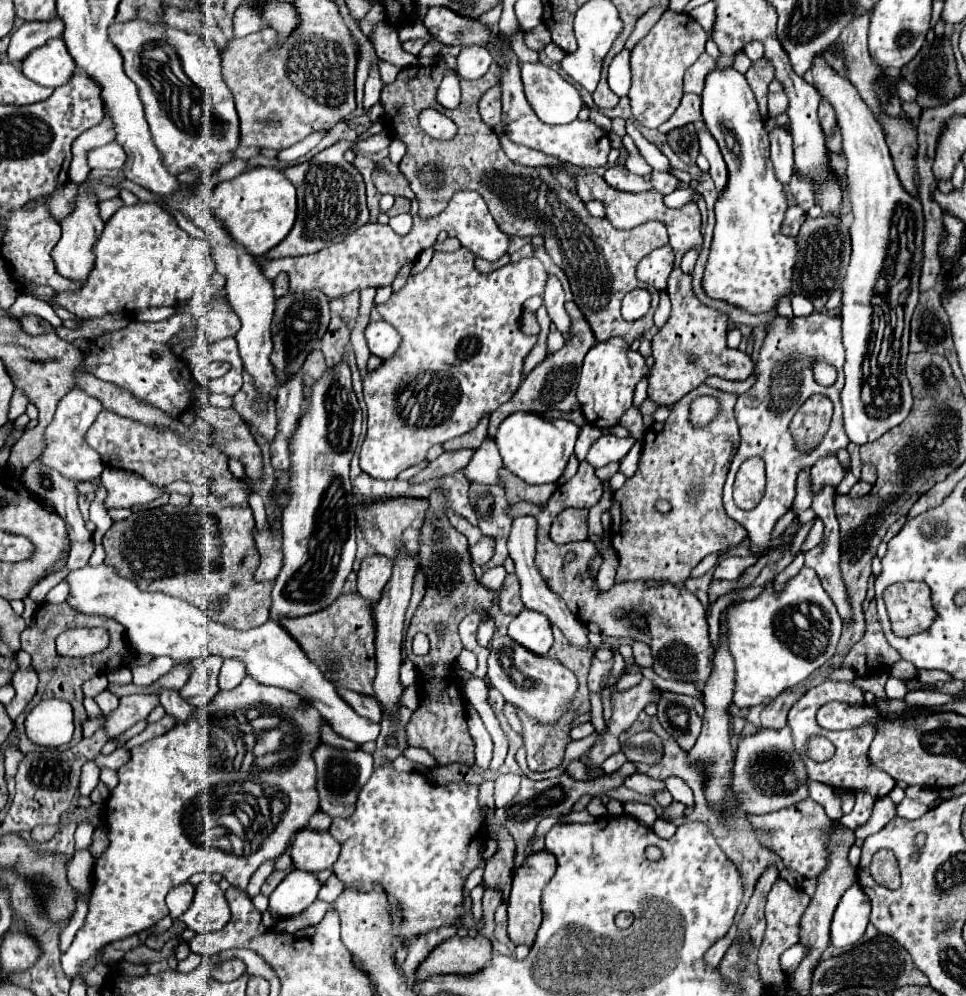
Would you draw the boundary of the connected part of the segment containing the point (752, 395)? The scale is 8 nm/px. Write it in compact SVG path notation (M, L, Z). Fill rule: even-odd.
M812 313L806 317L792 317L792 319L784 315L774 315L766 323L766 337L764 337L762 349L758 353L756 369L754 369L754 373L758 375L756 383L746 393L738 395L738 403L734 407L734 417L738 421L742 441L732 459L728 479L724 485L724 509L728 517L738 521L748 531L750 545L754 551L768 549L770 531L774 529L774 523L792 507L792 501L796 497L798 473L806 467L812 467L822 457L836 455L840 449L848 445L848 437L842 427L842 405L840 405L840 391L844 387L842 365L844 365L844 347L842 347L842 331L840 331L838 317L828 317L826 313ZM816 359L836 367L838 379L834 385L824 387L816 383L814 371L812 371L812 365ZM814 393L822 393L834 403L834 415L832 415L832 423L824 441L810 455L802 455L794 447L794 441L788 433L788 423L792 421L798 407L802 407L802 403ZM754 455L766 463L766 491L754 509L744 511L736 507L732 501L732 483L734 483L734 475L738 467Z

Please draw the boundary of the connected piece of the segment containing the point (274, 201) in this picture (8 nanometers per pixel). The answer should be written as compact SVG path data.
M254 167L230 181L218 183L208 199L208 207L238 245L260 257L290 233L296 219L296 189L278 169Z

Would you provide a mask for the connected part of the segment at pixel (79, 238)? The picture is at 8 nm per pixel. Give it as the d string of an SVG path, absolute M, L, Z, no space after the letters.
M90 179L82 181L78 187L78 193L76 193L76 201L74 201L74 209L68 217L62 219L62 237L58 241L58 245L54 247L52 251L52 257L54 257L54 263L56 263L56 269L60 275L68 277L68 279L76 279L76 281L86 281L88 279L88 273L92 271L94 267L94 253L92 253L92 245L94 241L100 237L102 233L102 227L104 227L104 221L100 217L100 201L98 201L98 195L92 191L92 185L90 185Z

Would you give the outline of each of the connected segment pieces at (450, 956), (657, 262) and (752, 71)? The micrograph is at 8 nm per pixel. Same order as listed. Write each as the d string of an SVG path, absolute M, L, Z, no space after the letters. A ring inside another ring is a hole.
M486 889L482 897L482 909L484 909L484 927L478 931L476 937L450 937L448 941L442 941L428 957L418 965L416 979L426 979L432 973L476 973L490 961L490 933L494 933L494 911L500 905L500 893L494 889Z
M664 245L660 249L654 249L650 255L646 255L638 263L636 277L638 277L638 281L648 283L654 289L662 291L662 289L666 289L666 281L668 281L668 275L672 271L672 265L674 265L672 247Z
M766 59L754 61L752 67L746 71L746 79L758 99L760 115L762 115L762 119L766 119L766 113L768 113L766 111L766 95L768 95L768 85L774 79L774 67Z

